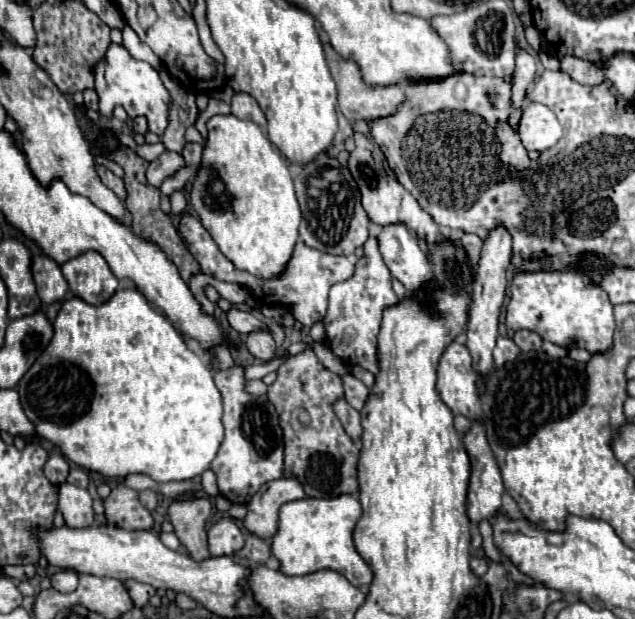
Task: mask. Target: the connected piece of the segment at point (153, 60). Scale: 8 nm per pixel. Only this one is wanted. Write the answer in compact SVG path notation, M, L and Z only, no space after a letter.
M126 24L124 28L122 28L122 38L124 38L124 46L130 50L130 54L136 58L136 60L144 60L144 62L148 62L150 66L154 66L156 70L160 68L160 58L156 58L156 54L138 38L138 34Z

